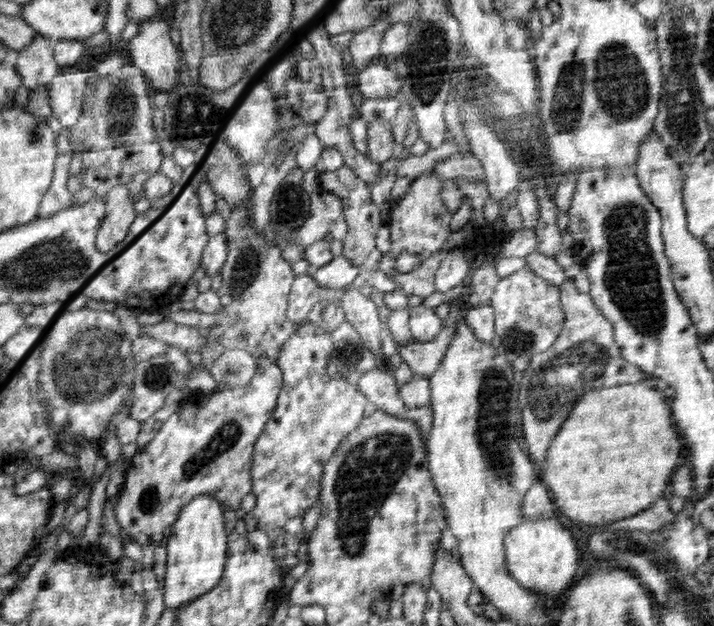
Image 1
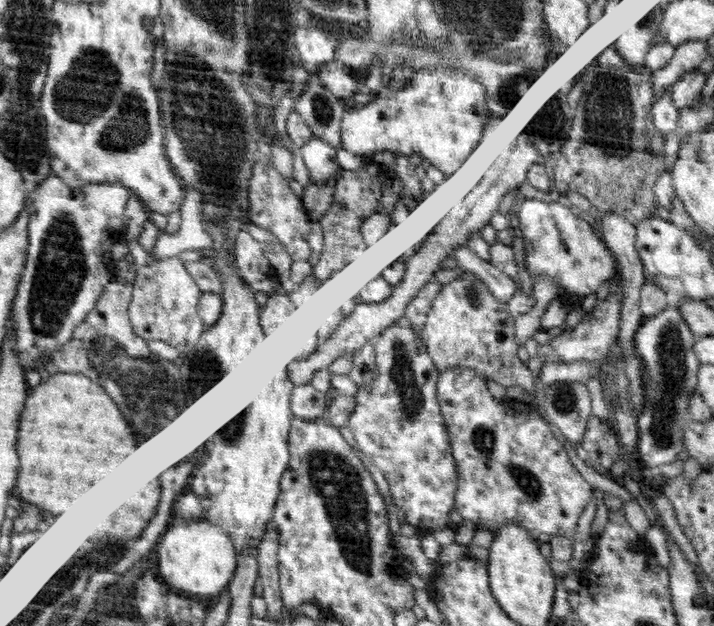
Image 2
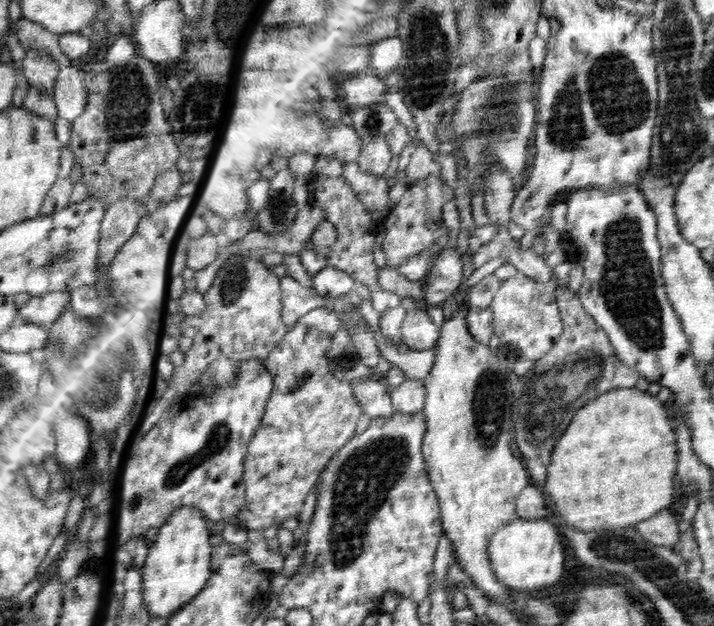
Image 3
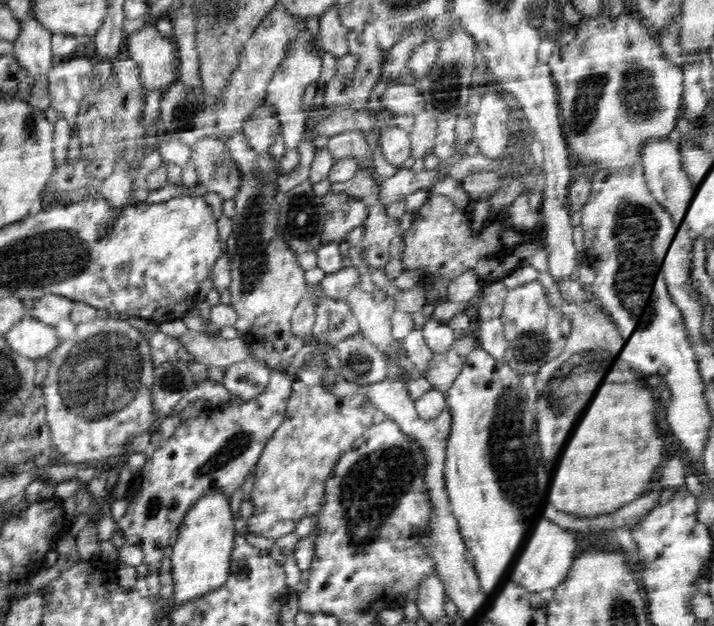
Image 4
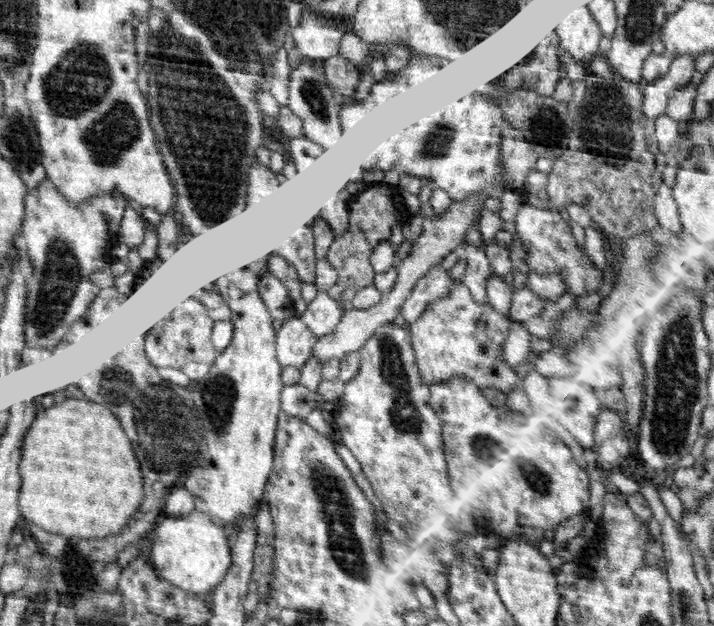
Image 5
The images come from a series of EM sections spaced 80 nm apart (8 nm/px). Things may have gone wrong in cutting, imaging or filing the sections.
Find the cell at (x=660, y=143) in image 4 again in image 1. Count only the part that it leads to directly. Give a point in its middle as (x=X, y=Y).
(x=659, y=177)

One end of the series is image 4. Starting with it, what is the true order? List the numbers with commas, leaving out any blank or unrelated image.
4, 1, 3, 2, 5

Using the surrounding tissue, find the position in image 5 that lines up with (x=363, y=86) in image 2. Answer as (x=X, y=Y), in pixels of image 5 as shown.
(x=355, y=82)

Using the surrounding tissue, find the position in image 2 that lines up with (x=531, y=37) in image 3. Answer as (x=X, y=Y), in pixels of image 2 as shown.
(x=169, y=30)

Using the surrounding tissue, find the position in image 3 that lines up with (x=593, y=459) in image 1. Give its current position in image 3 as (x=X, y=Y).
(x=587, y=464)

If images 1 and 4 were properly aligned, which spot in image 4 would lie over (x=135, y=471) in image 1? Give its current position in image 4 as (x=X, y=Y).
(x=144, y=478)

